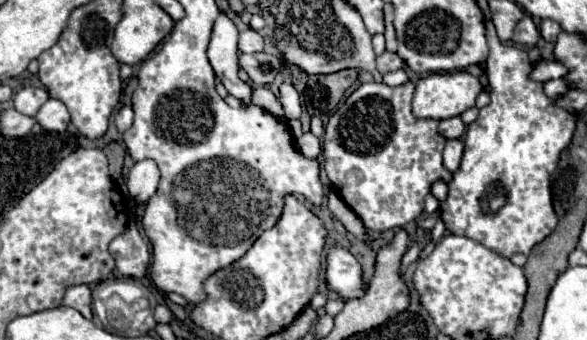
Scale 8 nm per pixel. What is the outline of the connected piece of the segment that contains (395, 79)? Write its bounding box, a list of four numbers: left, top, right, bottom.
[384,69,408,85]

